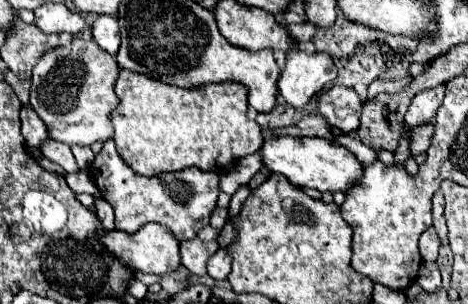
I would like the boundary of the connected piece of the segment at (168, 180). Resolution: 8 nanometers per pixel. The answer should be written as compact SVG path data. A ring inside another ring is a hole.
M107 141L103 145L103 151L95 155L95 161L91 163L89 173L97 183L101 197L113 207L115 229L121 229L121 231L133 233L143 223L157 223L167 227L171 235L175 235L175 239L179 241L193 239L209 223L209 215L217 205L219 175L215 171L185 169L185 171L163 173L153 177L137 175L117 155L113 141Z

